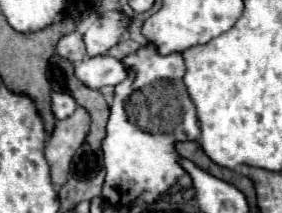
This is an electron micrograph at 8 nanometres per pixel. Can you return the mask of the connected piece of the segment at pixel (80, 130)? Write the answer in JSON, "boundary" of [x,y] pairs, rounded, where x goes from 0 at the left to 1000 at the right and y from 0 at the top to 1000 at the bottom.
{"boundary":[[[277,502],[241,559],[199,577],[184,643],[163,671],[163,756],[177,775],[184,859],[199,878],[234,859],[255,737],[305,662],[312,615],[319,615],[319,540],[298,502]]]}

